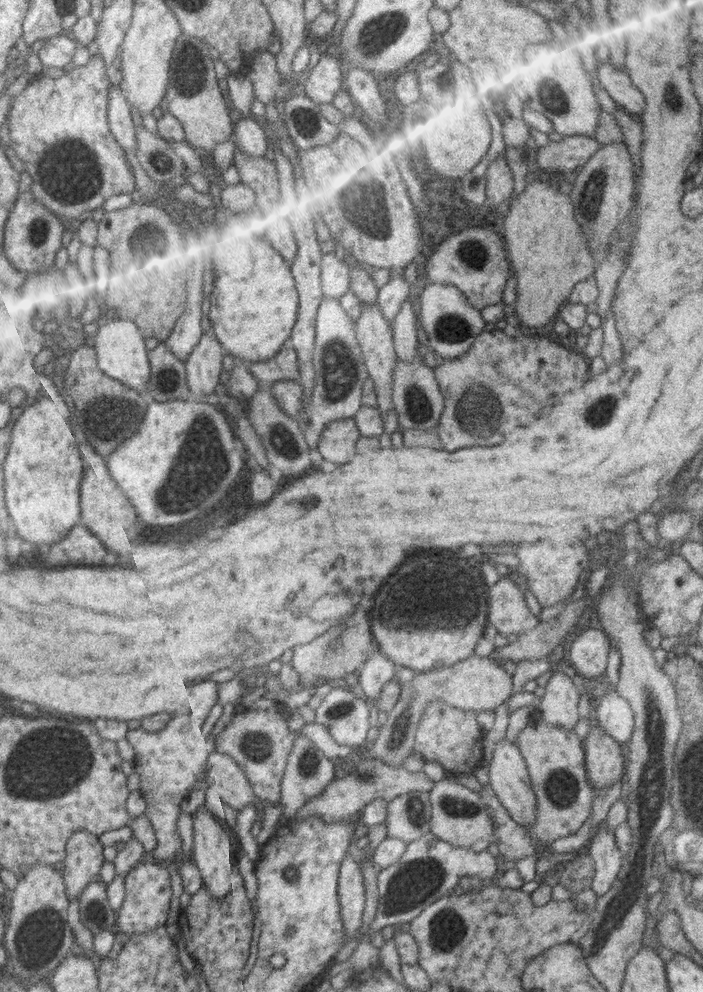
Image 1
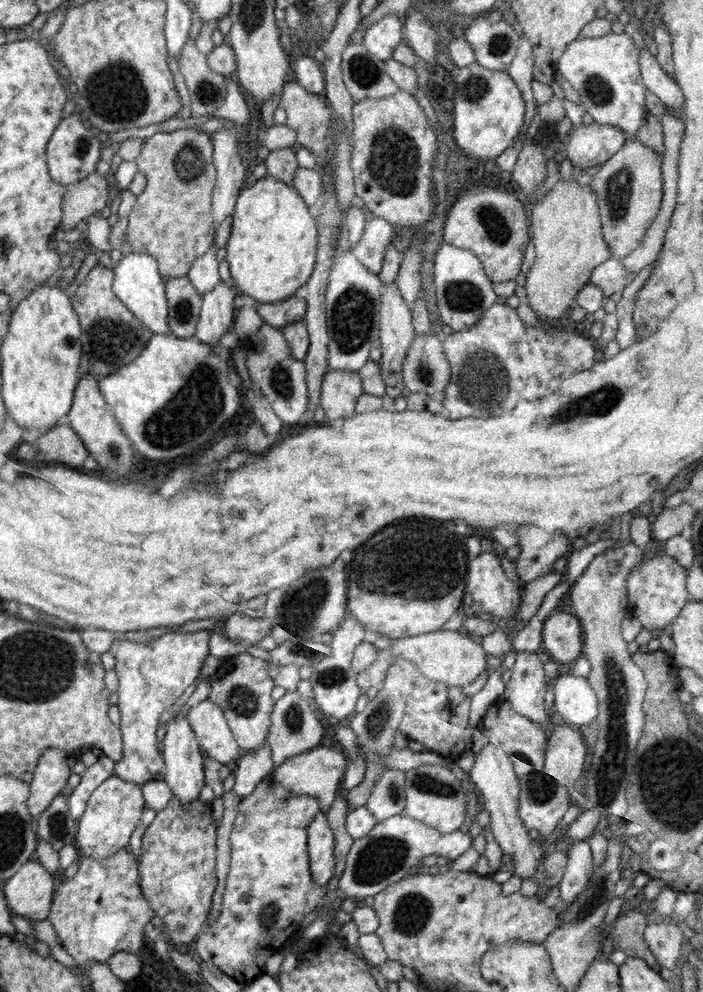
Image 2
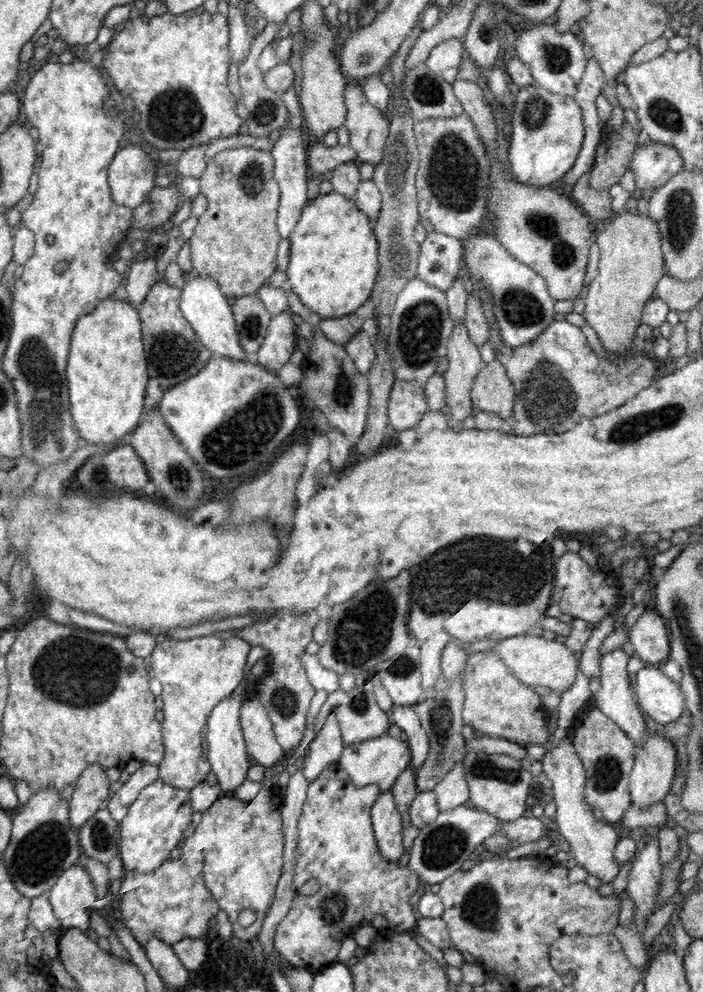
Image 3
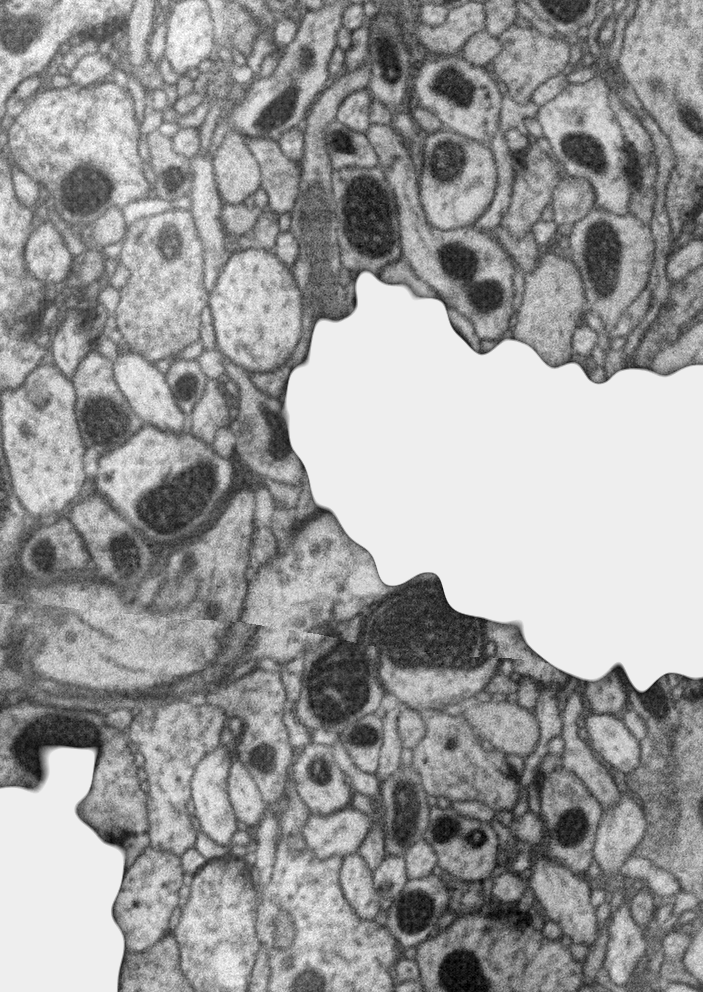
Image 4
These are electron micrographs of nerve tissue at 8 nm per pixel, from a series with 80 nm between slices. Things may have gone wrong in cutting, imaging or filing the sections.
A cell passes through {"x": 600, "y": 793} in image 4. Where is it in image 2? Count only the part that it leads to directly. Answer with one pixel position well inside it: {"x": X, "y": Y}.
{"x": 526, "y": 687}

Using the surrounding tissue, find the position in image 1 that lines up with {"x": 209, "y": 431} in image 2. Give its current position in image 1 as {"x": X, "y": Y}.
{"x": 214, "y": 493}

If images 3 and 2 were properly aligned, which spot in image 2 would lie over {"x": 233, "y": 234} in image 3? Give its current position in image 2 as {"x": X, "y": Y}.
{"x": 170, "y": 216}

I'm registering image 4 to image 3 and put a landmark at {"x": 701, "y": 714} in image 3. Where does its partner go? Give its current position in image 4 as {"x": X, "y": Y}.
{"x": 661, "y": 759}

